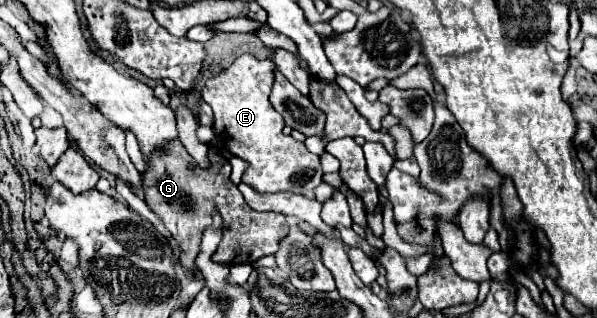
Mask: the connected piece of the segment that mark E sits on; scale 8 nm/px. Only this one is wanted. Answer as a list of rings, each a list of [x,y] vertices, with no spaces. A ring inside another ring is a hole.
[[[242,53],[234,63],[212,75],[204,89],[202,99],[214,109],[214,131],[224,147],[248,163],[242,183],[248,183],[258,193],[300,193],[310,195],[322,183],[320,157],[308,153],[304,143],[294,141],[282,133],[284,119],[274,111],[268,97],[274,83],[274,63],[258,59],[252,53]],[[222,121],[222,129],[220,129]]]

